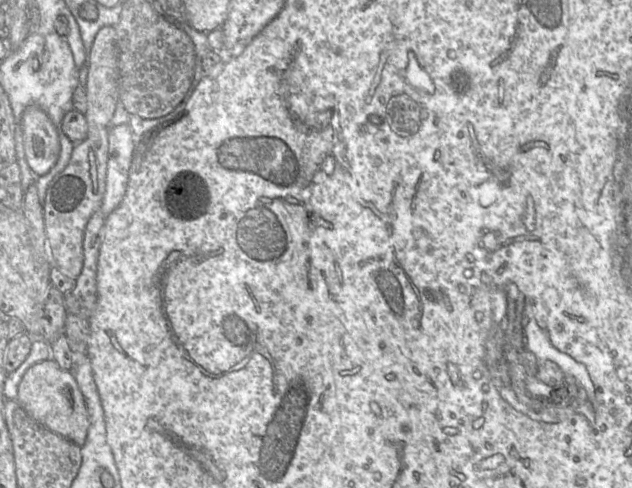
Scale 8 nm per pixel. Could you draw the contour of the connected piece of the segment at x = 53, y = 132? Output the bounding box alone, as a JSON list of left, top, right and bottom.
[22,105,59,176]

